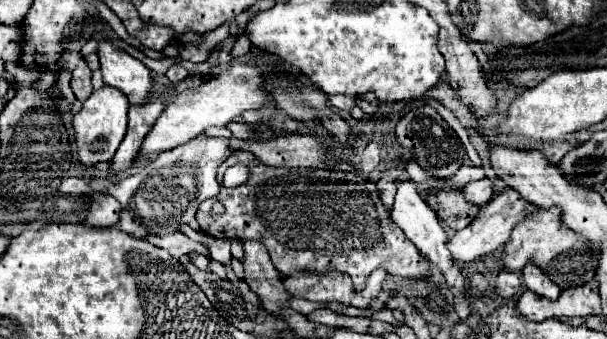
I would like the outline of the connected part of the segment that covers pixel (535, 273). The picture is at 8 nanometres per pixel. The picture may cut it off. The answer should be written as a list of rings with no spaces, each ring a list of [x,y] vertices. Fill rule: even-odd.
[[[526,265],[526,269],[522,269],[522,275],[524,275],[524,281],[528,285],[530,291],[546,297],[546,299],[558,299],[560,295],[560,289],[558,285],[554,285],[544,273],[542,269],[538,269],[538,265]]]

